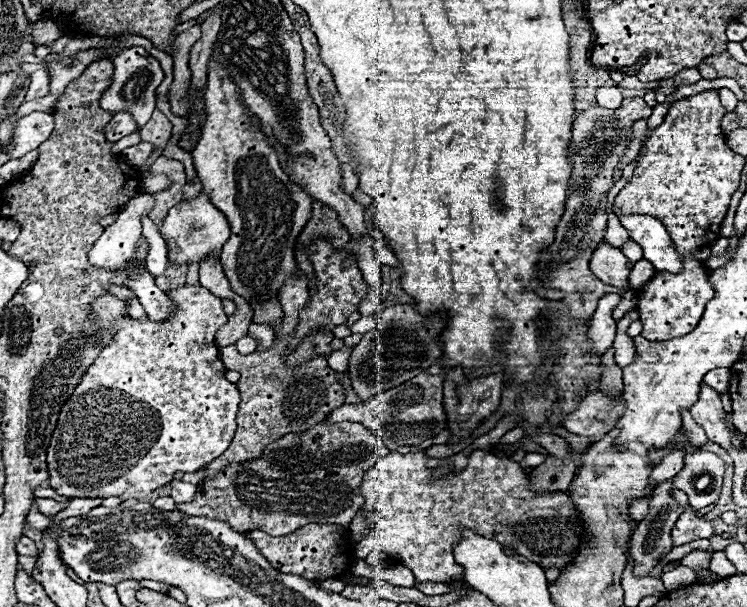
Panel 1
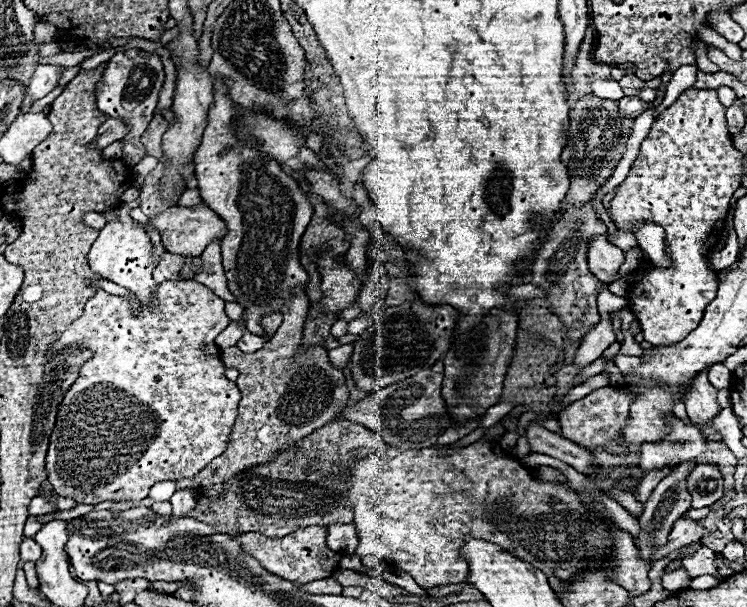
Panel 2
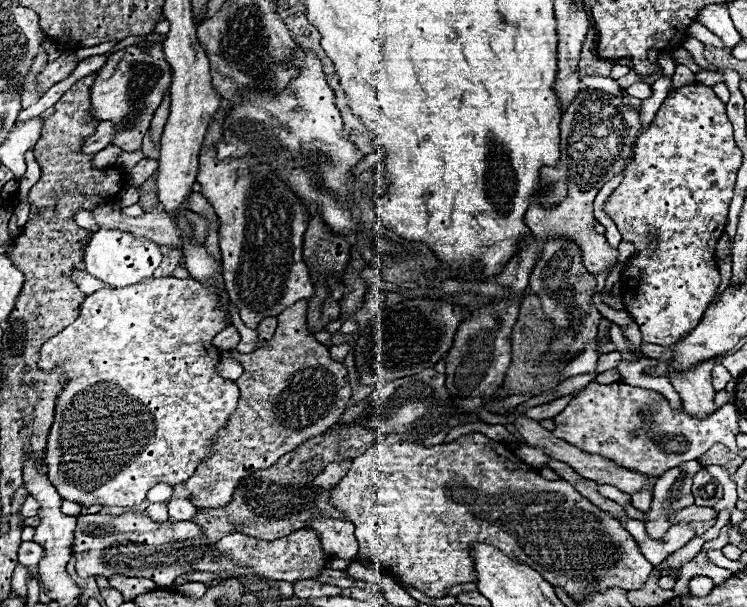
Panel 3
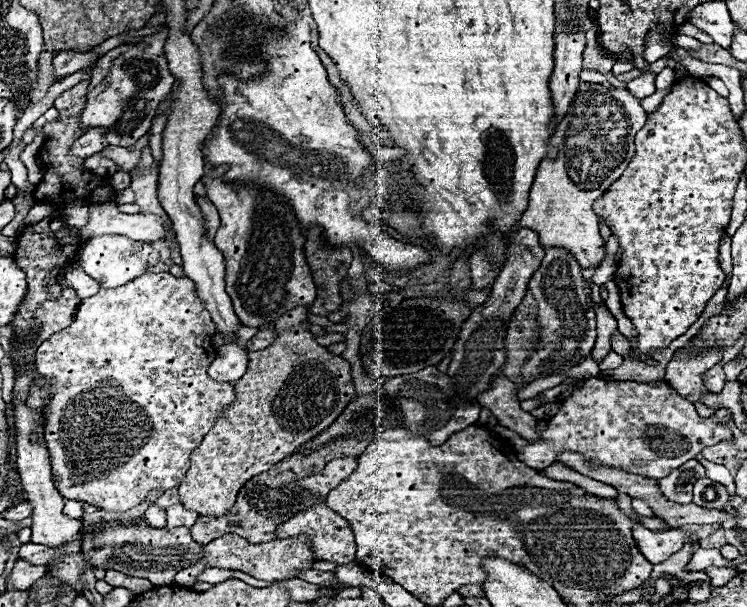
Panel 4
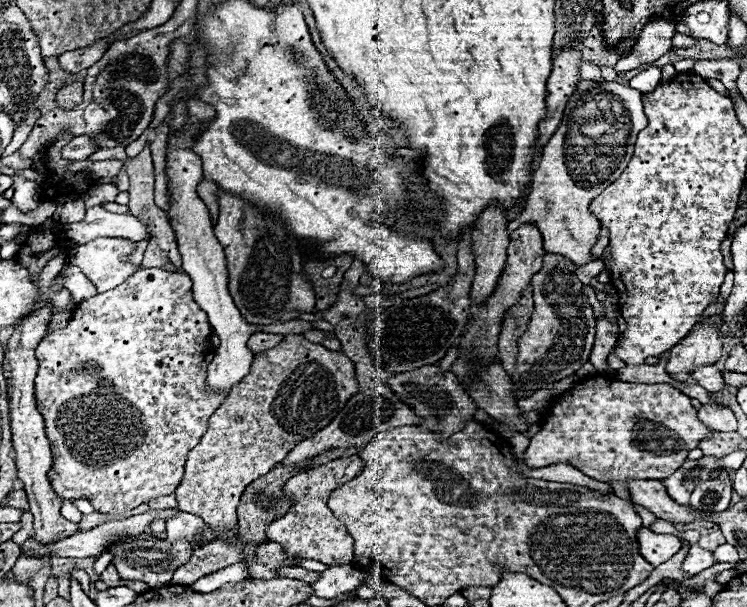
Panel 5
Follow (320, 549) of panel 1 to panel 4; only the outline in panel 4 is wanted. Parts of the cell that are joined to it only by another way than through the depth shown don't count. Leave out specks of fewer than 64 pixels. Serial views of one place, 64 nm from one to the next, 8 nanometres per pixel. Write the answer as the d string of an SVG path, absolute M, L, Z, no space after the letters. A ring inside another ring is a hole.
M226 534L218 540L212 540L210 544L206 544L202 548L200 560L188 568L182 568L176 576L174 576L174 584L176 586L192 586L196 582L196 578L206 570L206 568L224 568L224 570L240 570L246 572L258 580L288 580L292 576L296 576L296 572L300 570L308 570L310 564L316 558L312 556L312 550L308 546L308 540L304 540L304 536L298 538L288 538L288 540L272 540L266 544L250 544L244 538L236 536L236 534Z

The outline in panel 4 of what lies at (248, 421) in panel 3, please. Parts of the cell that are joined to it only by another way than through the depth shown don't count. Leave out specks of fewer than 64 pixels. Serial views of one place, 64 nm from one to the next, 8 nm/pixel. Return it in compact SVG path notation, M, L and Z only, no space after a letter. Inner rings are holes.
M296 306L294 310L288 310L284 316L280 316L280 320L276 320L276 328L278 328L276 344L270 344L264 350L248 354L248 370L234 384L234 392L236 392L234 404L222 410L212 430L204 436L202 444L192 452L190 468L178 486L180 502L186 510L198 512L200 516L224 516L236 504L236 496L240 488L252 476L266 472L276 462L284 460L284 456L292 454L300 444L312 440L324 428L328 428L332 420L336 420L340 412L348 406L348 402L356 396L350 364L342 356L328 352L328 348L320 346L312 338L312 332L308 332L302 326L306 322L306 316L308 316L308 308L304 306Z

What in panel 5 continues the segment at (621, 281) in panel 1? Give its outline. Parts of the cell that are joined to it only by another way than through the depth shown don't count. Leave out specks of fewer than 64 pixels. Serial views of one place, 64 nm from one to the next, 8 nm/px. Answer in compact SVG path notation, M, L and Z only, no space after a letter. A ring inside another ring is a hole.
M580 80L556 134L542 150L542 160L532 174L526 208L508 224L508 232L524 222L534 222L542 232L546 252L556 252L576 266L592 262L590 250L600 234L600 222L588 210L590 200L624 172L634 154L634 140L644 128L642 92L628 84Z

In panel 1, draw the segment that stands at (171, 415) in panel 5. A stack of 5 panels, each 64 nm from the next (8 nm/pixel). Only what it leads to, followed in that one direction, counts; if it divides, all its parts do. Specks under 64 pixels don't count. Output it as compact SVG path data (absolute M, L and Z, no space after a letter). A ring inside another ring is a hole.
M180 286L180 288L174 288L174 290L166 292L166 296L172 300L174 312L170 314L168 320L162 320L162 322L154 322L150 318L134 320L134 318L126 316L124 300L118 300L110 294L104 294L104 296L100 296L100 300L92 302L92 312L90 312L88 320L92 320L94 326L100 332L114 330L114 334L112 334L112 340L108 344L100 344L102 346L100 356L92 362L92 366L86 368L86 372L82 376L82 382L76 386L76 390L72 392L72 396L66 400L66 404L60 410L58 424L56 424L56 430L52 434L52 442L50 442L50 448L48 448L50 486L60 496L68 496L68 498L110 498L110 496L118 496L120 500L144 498L144 496L152 494L152 490L156 490L158 486L164 486L164 484L172 482L176 476L190 474L190 472L196 472L196 470L204 468L214 458L222 456L226 452L226 448L230 446L230 440L236 432L236 414L238 414L238 404L240 404L240 392L232 382L226 380L226 376L224 376L226 368L220 360L218 346L214 344L214 336L216 336L218 328L228 322L228 316L222 310L222 300L216 298L214 294L210 294L202 286Z

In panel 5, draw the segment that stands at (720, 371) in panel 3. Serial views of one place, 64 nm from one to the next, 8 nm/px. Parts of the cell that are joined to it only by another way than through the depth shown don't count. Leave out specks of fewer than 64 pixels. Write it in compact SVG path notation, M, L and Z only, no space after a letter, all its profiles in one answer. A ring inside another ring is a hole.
M696 366L696 368L690 372L690 376L692 376L700 386L704 386L704 388L710 390L710 392L716 392L716 390L720 390L720 388L724 386L724 382L722 382L722 372L720 372L716 366Z

